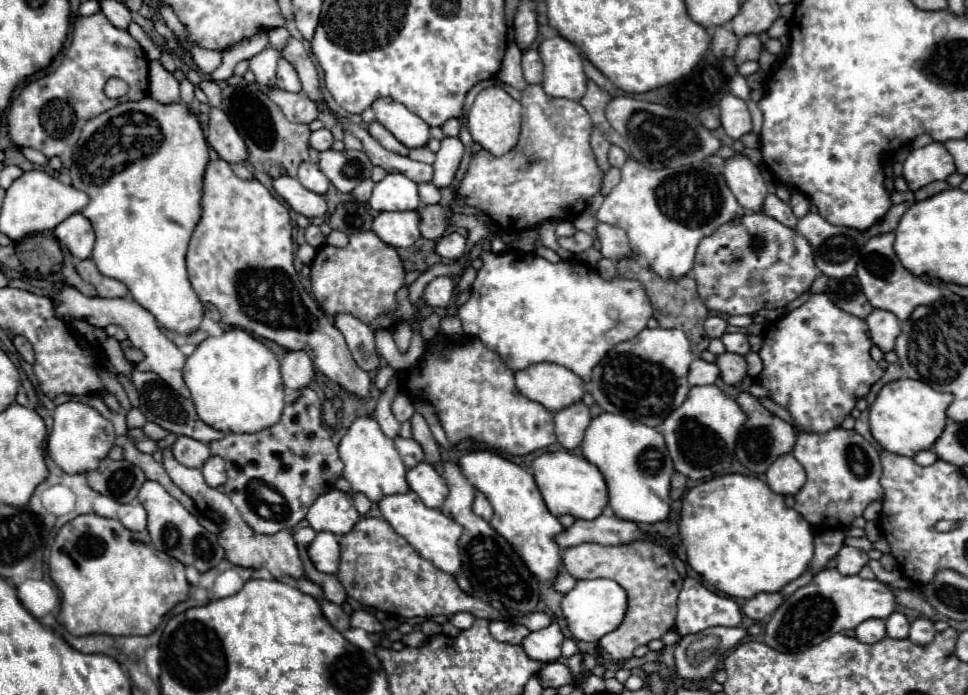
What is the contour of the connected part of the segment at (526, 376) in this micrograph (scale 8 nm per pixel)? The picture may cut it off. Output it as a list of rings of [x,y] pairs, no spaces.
[[[536,363],[516,371],[516,387],[552,413],[582,401],[586,393],[586,381],[556,363]]]

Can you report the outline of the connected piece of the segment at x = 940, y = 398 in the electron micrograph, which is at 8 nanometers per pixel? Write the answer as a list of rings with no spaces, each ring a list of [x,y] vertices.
[[[898,379],[886,383],[876,401],[870,405],[870,431],[874,439],[890,453],[914,457],[922,449],[930,449],[946,425],[946,409],[952,403],[950,393],[934,391],[924,381]]]

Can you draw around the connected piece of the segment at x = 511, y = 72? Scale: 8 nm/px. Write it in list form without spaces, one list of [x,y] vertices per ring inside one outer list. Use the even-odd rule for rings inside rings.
[[[510,43],[510,45],[508,45],[508,51],[506,51],[506,57],[504,57],[504,61],[502,61],[502,69],[498,71],[496,77],[498,77],[502,83],[508,83],[508,85],[512,85],[512,87],[516,87],[516,89],[522,91],[528,83],[526,83],[526,79],[522,77],[520,59],[522,59],[522,51],[518,49],[516,43]]]

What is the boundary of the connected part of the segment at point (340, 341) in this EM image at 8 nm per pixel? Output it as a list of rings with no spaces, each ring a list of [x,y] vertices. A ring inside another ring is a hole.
[[[208,161],[202,183],[202,217],[194,227],[186,263],[190,283],[204,303],[218,307],[222,323],[246,329],[280,347],[310,353],[318,371],[358,397],[370,397],[370,377],[352,359],[342,333],[302,287],[294,269],[288,209],[256,179],[244,181],[222,161]]]

